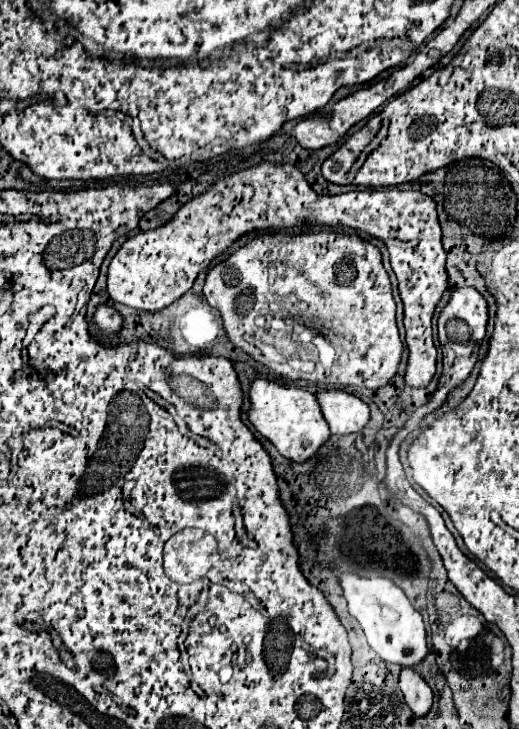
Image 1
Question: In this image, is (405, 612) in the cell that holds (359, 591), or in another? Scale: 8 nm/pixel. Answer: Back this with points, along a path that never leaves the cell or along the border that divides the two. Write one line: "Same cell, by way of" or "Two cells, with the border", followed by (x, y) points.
Same cell, by way of (382, 595)

